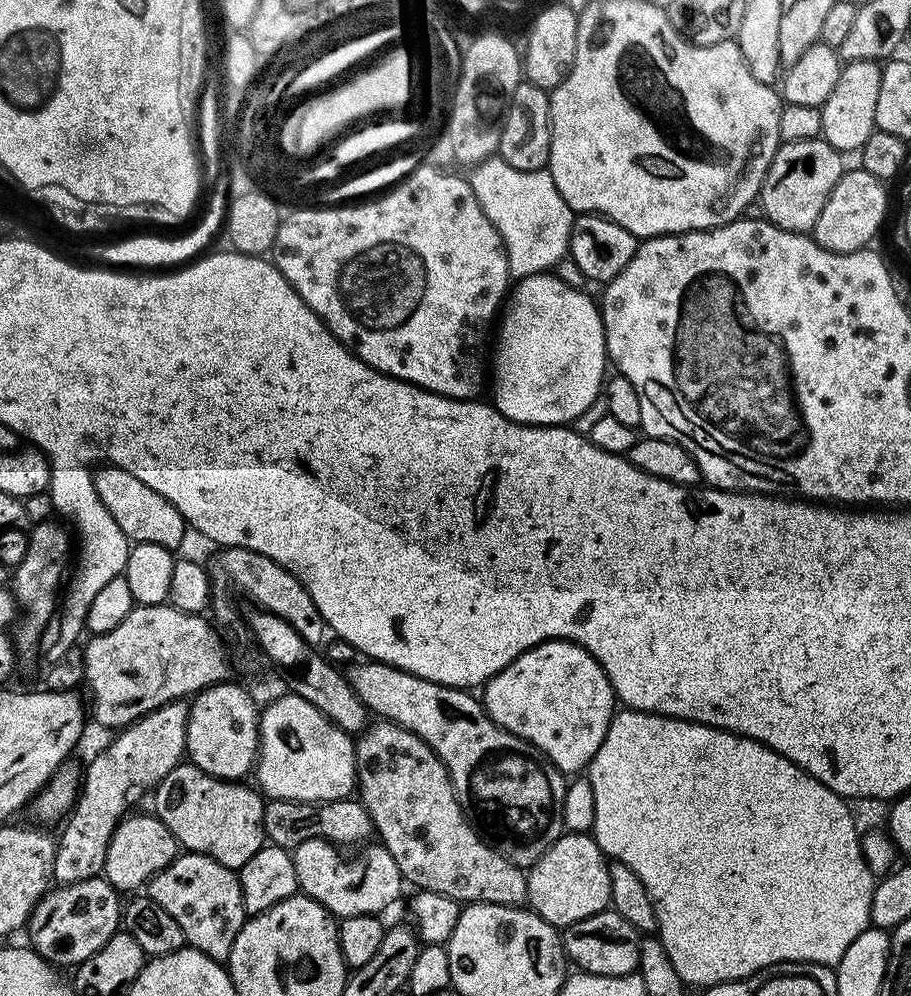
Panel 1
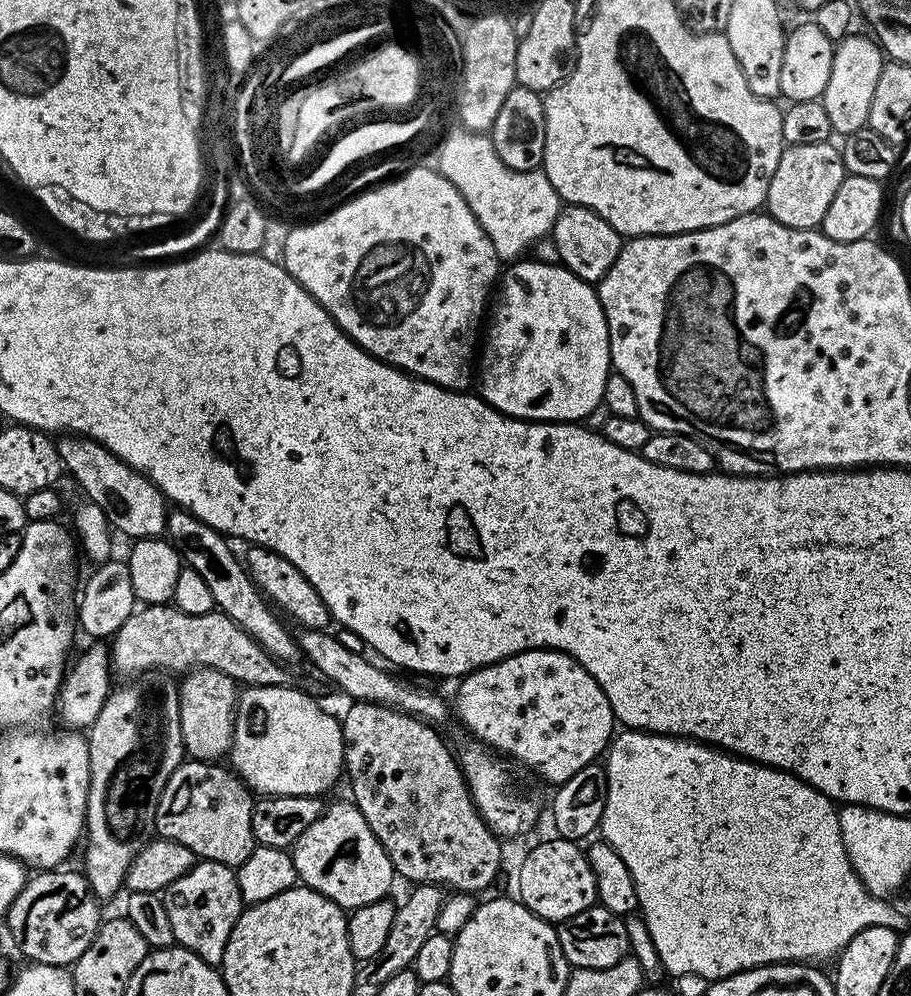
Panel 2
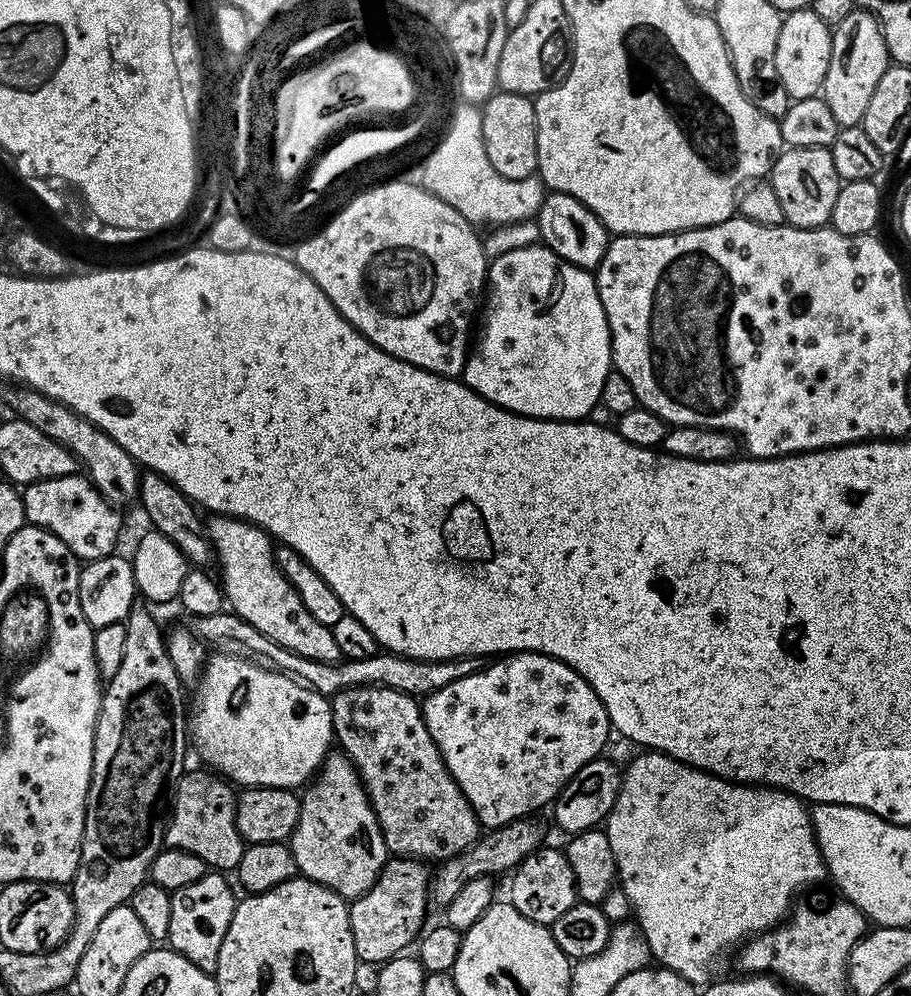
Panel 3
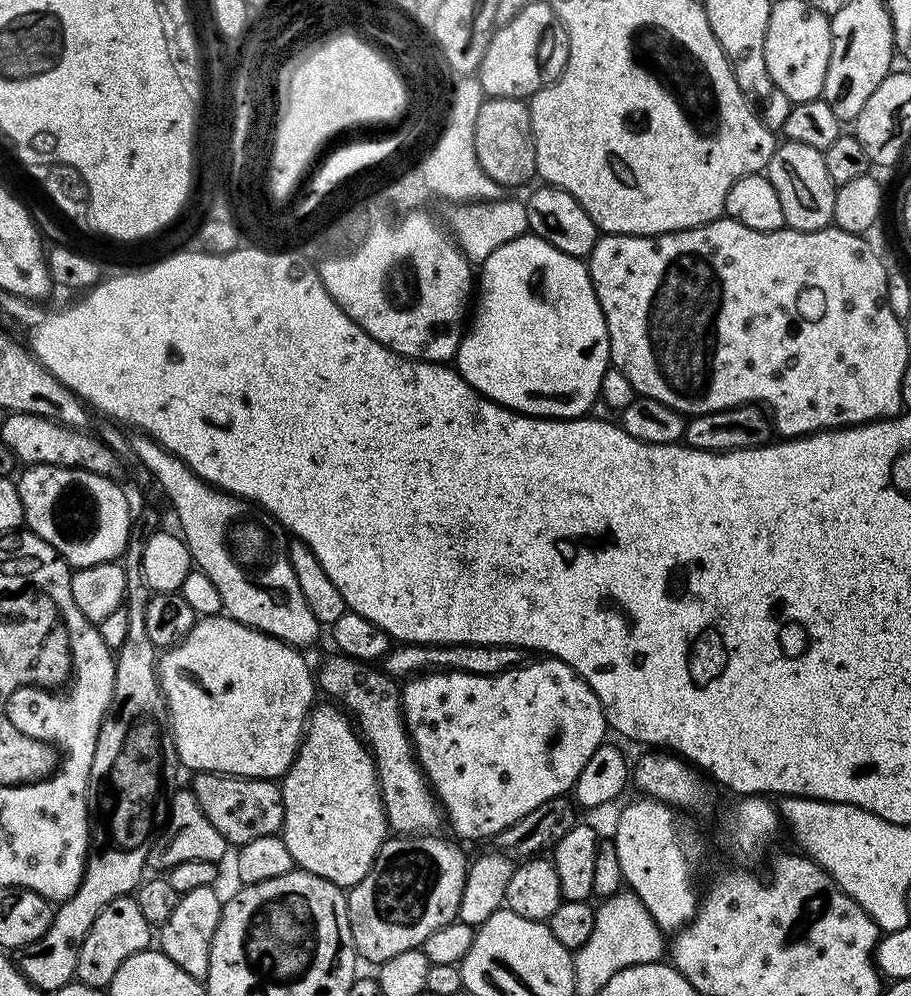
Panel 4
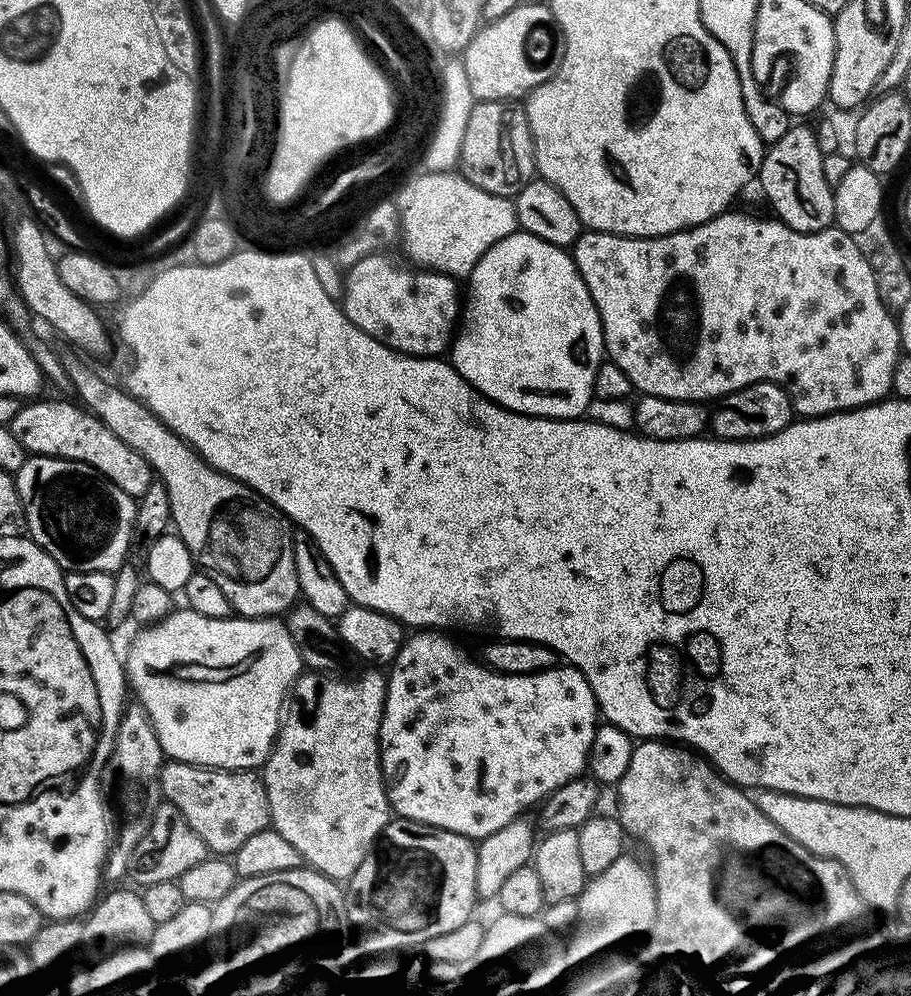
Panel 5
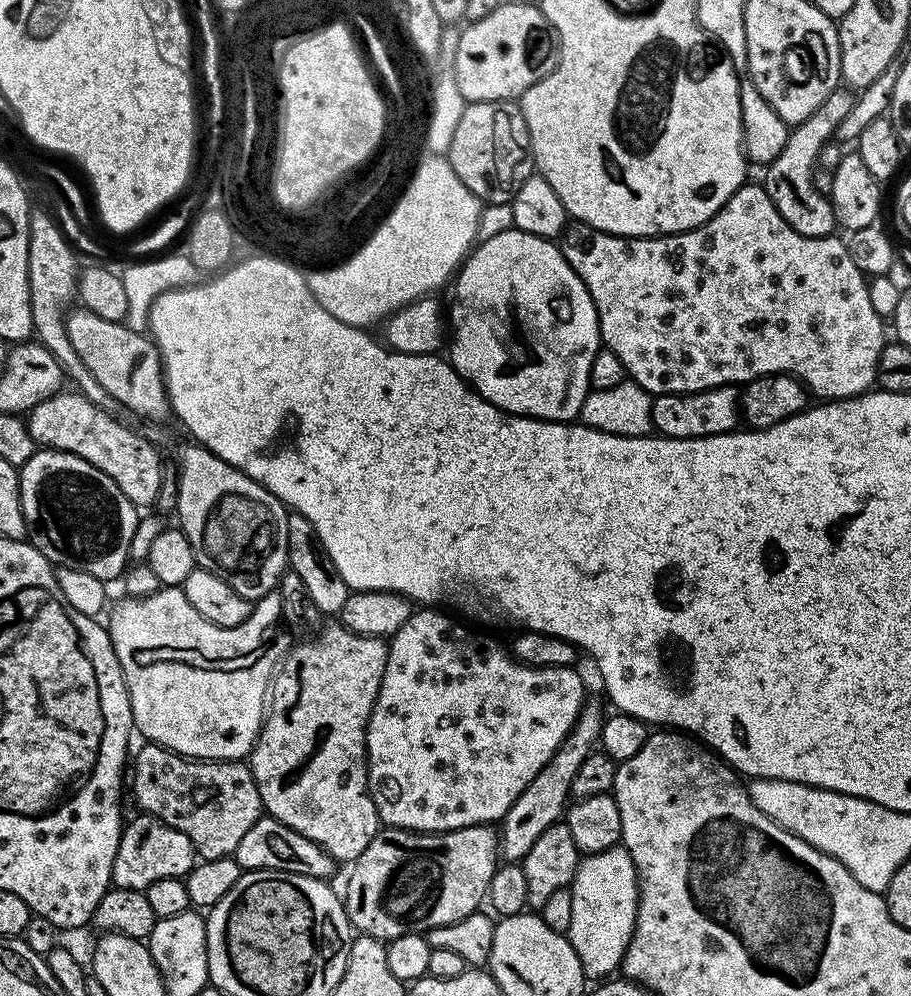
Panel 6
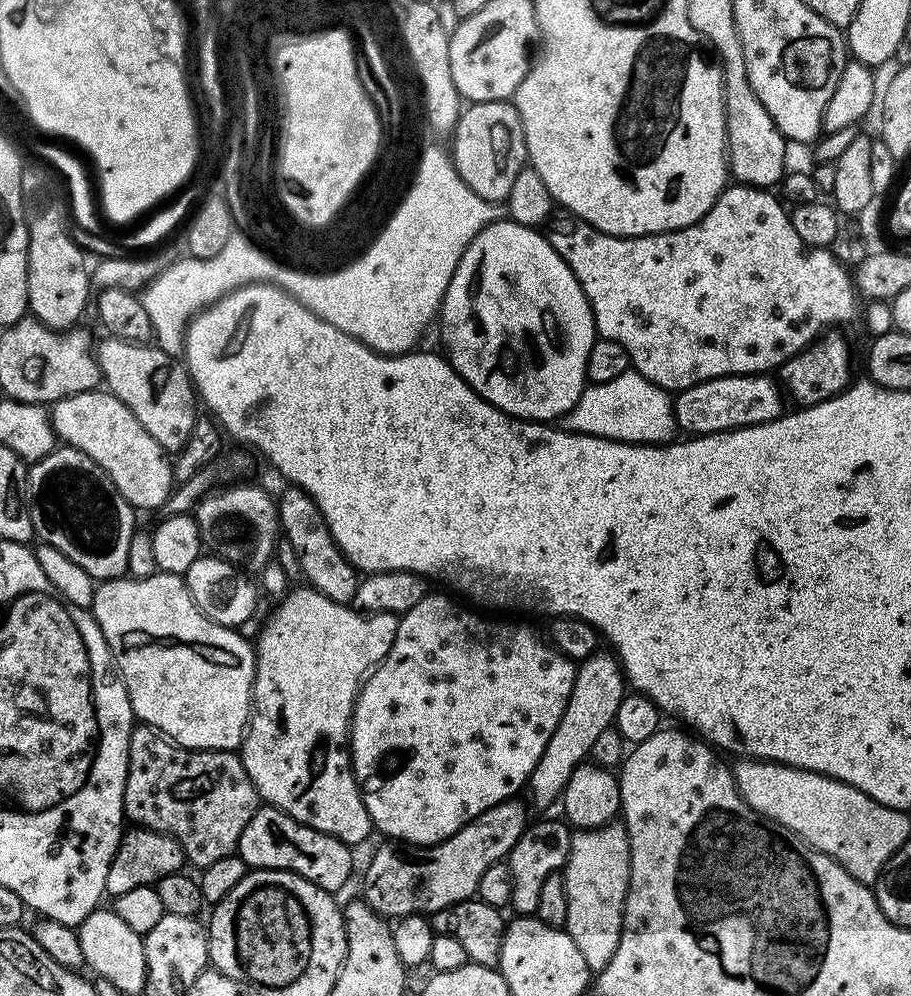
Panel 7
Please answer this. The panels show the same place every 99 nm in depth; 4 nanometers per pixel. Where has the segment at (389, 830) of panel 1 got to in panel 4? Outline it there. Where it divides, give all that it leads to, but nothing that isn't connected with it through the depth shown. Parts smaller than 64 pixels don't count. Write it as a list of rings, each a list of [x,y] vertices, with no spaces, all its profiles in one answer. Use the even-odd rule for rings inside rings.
[[[343,654],[328,656],[318,668],[318,688],[331,703],[348,713],[360,739],[368,745],[372,761],[376,763],[376,777],[388,827],[401,836],[431,836],[439,833],[446,817],[428,777],[416,761],[412,737],[404,725],[404,711],[400,705],[401,685],[387,672],[376,666],[358,666],[357,661]]]

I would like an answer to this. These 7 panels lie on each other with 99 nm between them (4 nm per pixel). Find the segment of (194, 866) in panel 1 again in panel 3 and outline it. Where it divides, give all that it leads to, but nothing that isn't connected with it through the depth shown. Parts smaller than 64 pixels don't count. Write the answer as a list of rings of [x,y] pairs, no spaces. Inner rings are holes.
[[[209,870],[198,882],[190,882],[190,886],[182,886],[182,890],[172,893],[170,902],[170,930],[166,941],[167,947],[182,954],[198,970],[212,974],[218,966],[218,950],[222,950],[222,938],[226,938],[226,930],[230,930],[230,918],[234,918],[234,910],[238,896],[232,893],[228,885],[227,875],[216,870]]]

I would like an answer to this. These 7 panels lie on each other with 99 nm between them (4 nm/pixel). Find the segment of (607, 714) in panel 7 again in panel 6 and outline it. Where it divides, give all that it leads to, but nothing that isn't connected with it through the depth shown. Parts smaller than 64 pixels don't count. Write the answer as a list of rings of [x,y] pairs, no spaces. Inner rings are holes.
[[[592,702],[585,703],[570,734],[566,734],[562,746],[554,754],[554,758],[550,758],[550,762],[546,762],[546,766],[542,766],[542,770],[538,770],[534,782],[530,782],[530,786],[526,786],[526,790],[522,790],[522,794],[518,794],[514,806],[510,806],[510,810],[504,815],[498,828],[500,854],[505,861],[523,861],[524,856],[530,854],[530,846],[534,846],[534,842],[538,842],[538,837],[544,831],[550,830],[550,826],[557,824],[565,815],[572,796],[574,774],[578,774],[578,766],[582,766],[582,762],[586,762],[588,755],[597,747],[605,719],[606,712],[603,712],[598,705],[592,704]]]

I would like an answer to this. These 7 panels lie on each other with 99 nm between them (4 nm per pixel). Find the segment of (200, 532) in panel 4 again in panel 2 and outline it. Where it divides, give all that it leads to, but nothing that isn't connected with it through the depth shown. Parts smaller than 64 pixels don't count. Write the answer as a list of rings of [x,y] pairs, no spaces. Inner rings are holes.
[[[304,630],[299,633],[298,643],[305,661],[309,660],[326,679],[332,684],[337,684],[346,695],[352,696],[353,701],[365,700],[381,704],[387,708],[396,708],[399,712],[405,712],[416,716],[425,722],[437,722],[450,716],[450,708],[444,705],[440,696],[427,692],[424,688],[415,688],[396,676],[387,672],[387,667],[379,668],[367,660],[367,655],[345,650],[335,638],[335,635],[328,630]]]

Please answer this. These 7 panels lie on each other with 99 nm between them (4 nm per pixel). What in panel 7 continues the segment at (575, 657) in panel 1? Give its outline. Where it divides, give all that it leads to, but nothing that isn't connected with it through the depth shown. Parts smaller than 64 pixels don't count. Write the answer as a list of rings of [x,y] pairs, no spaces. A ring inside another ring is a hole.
[[[426,594],[410,611],[399,617],[398,634],[394,638],[394,646],[390,646],[388,657],[376,665],[374,671],[363,681],[356,697],[356,705],[352,707],[352,722],[350,725],[350,755],[352,772],[360,785],[360,793],[364,799],[366,810],[372,819],[373,829],[381,832],[384,838],[392,842],[406,844],[437,844],[450,838],[462,826],[466,826],[478,814],[490,810],[490,806],[498,806],[503,800],[513,799],[519,788],[523,789],[534,766],[538,766],[538,758],[546,750],[546,742],[550,742],[550,734],[554,734],[554,726],[562,718],[566,710],[566,702],[572,693],[577,665],[556,651],[543,635],[540,636],[532,628],[524,624],[507,624],[504,620],[487,620],[479,616],[471,607],[463,608],[459,599],[451,600],[448,596],[432,596]],[[387,752],[397,752],[404,756],[404,765],[397,772],[384,776],[380,763]]]

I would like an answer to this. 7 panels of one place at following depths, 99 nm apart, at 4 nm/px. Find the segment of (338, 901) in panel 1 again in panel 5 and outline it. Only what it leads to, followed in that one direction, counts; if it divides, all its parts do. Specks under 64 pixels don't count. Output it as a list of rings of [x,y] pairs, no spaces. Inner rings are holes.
[[[368,670],[364,672],[357,680],[339,680],[336,674],[325,674],[323,672],[305,671],[292,686],[290,693],[291,704],[283,717],[280,732],[276,736],[276,744],[272,748],[272,753],[268,756],[268,761],[262,766],[262,779],[266,786],[266,798],[270,802],[270,814],[272,822],[271,831],[282,834],[294,850],[298,850],[301,861],[307,867],[318,871],[323,876],[337,882],[346,882],[362,866],[362,862],[371,853],[375,843],[380,839],[380,834],[384,827],[388,825],[390,819],[390,805],[388,803],[388,790],[384,786],[384,771],[380,765],[380,723],[384,713],[384,699],[388,693],[386,687],[386,676],[380,670]]]

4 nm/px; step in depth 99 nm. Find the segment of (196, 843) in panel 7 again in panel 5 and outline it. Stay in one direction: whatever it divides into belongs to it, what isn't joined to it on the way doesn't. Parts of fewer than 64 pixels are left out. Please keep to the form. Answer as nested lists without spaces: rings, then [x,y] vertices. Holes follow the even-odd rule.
[[[168,760],[160,775],[160,791],[163,799],[190,822],[194,834],[202,838],[209,853],[221,858],[231,857],[248,839],[265,831],[272,822],[266,786],[252,770],[201,768],[198,764]]]

